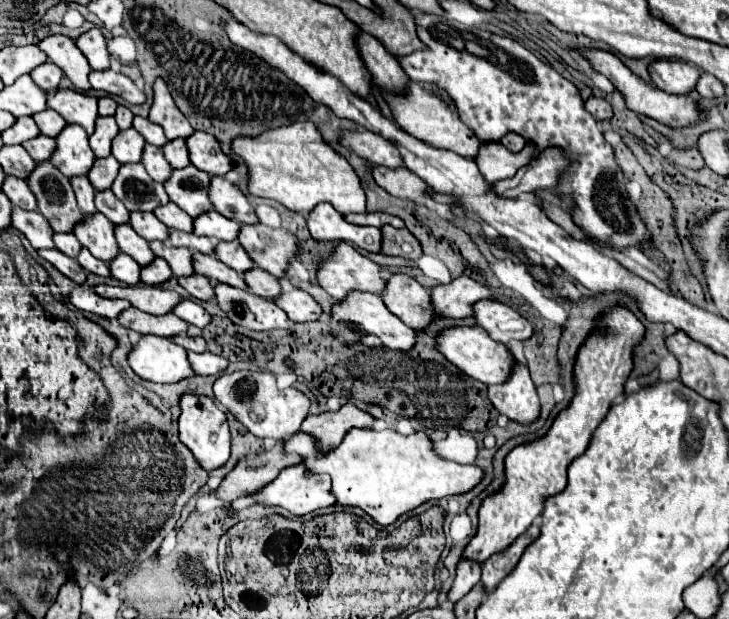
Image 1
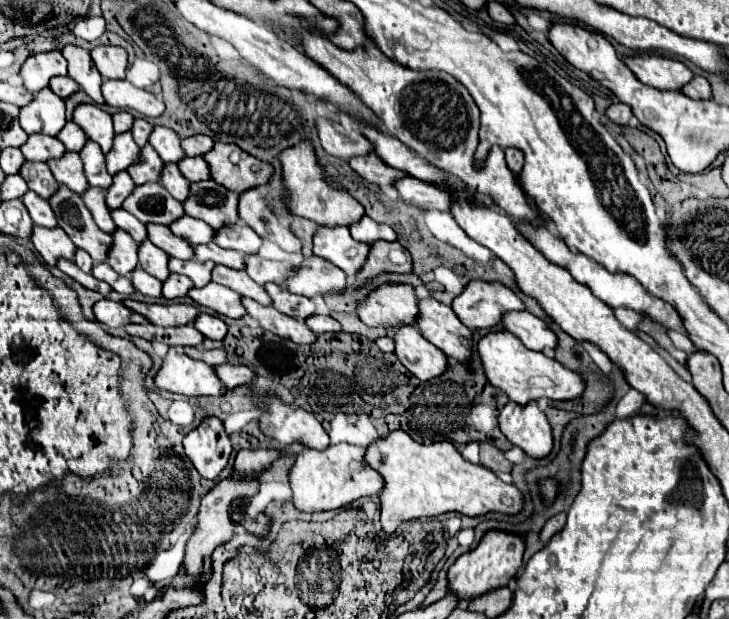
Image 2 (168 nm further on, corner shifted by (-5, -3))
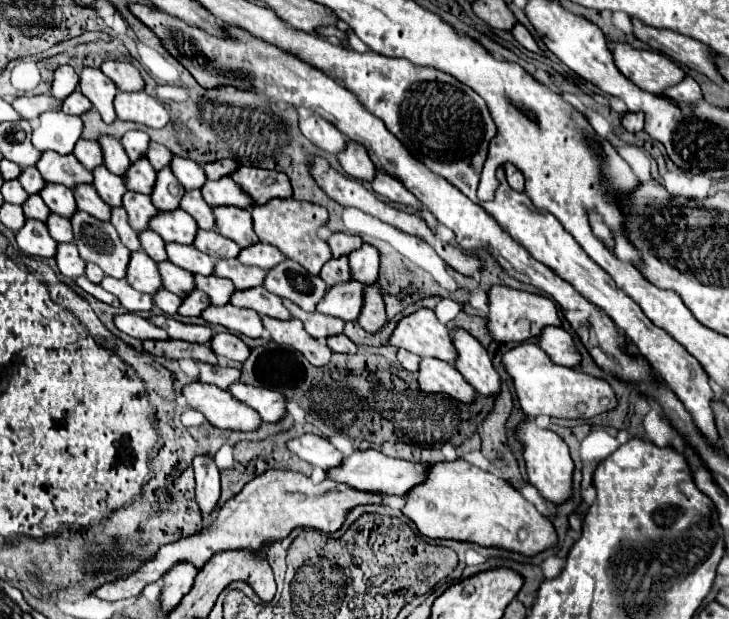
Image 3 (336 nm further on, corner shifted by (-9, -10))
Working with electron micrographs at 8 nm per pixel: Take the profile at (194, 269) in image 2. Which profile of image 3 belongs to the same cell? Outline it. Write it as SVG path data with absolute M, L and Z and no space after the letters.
M196 276L196 284L198 284L198 290L202 290L210 296L214 306L228 304L230 296L236 290L234 284L230 284L230 280L224 280L218 276Z

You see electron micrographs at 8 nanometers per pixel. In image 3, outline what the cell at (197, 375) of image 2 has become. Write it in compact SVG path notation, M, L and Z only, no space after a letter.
M192 382L184 386L182 396L188 400L190 408L202 412L204 418L220 430L252 432L262 424L258 412L250 410L250 406L246 404L238 404L238 400L230 396L230 392L222 392L212 384Z

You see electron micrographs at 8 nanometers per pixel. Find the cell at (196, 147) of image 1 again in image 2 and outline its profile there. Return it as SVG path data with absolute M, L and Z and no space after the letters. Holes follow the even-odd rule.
M216 141L212 151L204 153L204 161L210 165L210 177L236 193L266 183L272 173L270 165L264 165L262 161L244 153L238 145L232 143ZM232 153L238 153L238 163L232 163ZM254 165L260 165L260 171L252 171Z

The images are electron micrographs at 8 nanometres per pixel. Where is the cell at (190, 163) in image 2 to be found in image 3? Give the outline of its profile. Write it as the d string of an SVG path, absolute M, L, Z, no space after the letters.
M226 176L226 180L216 180L216 182L208 180L202 188L202 196L212 208L216 208L216 206L236 206L236 208L248 210L248 208L256 206L254 200L246 192L242 192L242 188L228 176Z

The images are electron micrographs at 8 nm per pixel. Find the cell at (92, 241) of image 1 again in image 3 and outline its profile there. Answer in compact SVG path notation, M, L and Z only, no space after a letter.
M146 252L132 254L126 280L138 292L146 292L146 294L156 294L162 288L162 276L158 272L158 264L154 260L150 260L150 256Z

